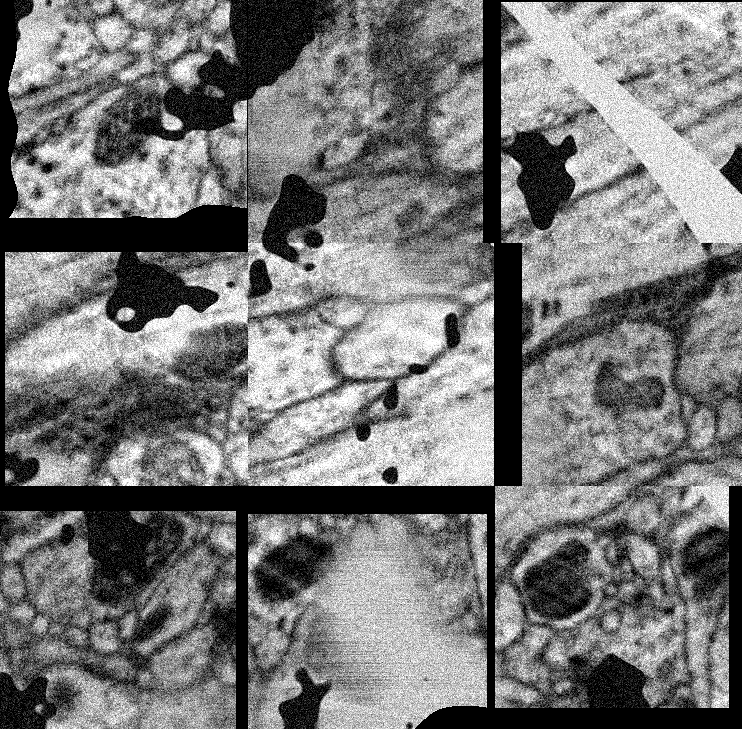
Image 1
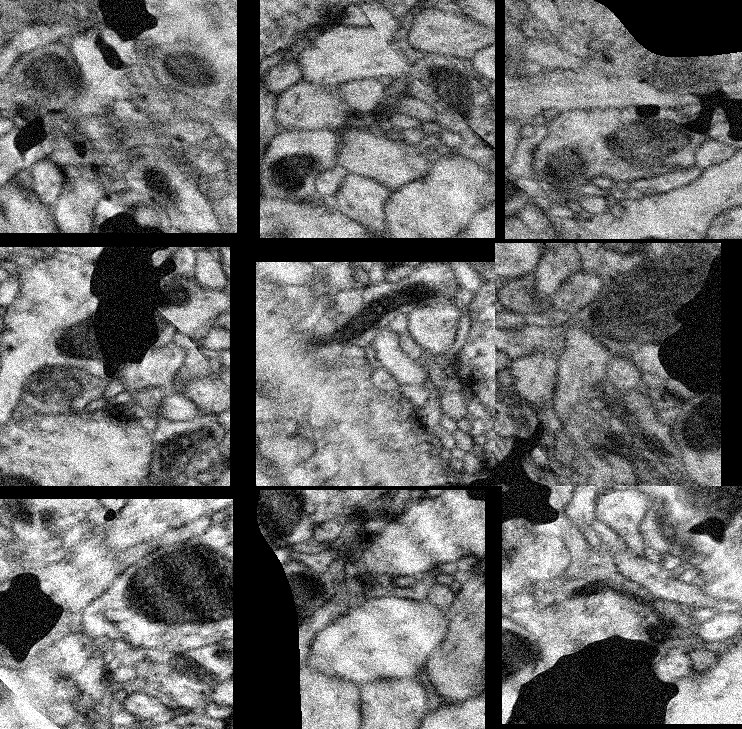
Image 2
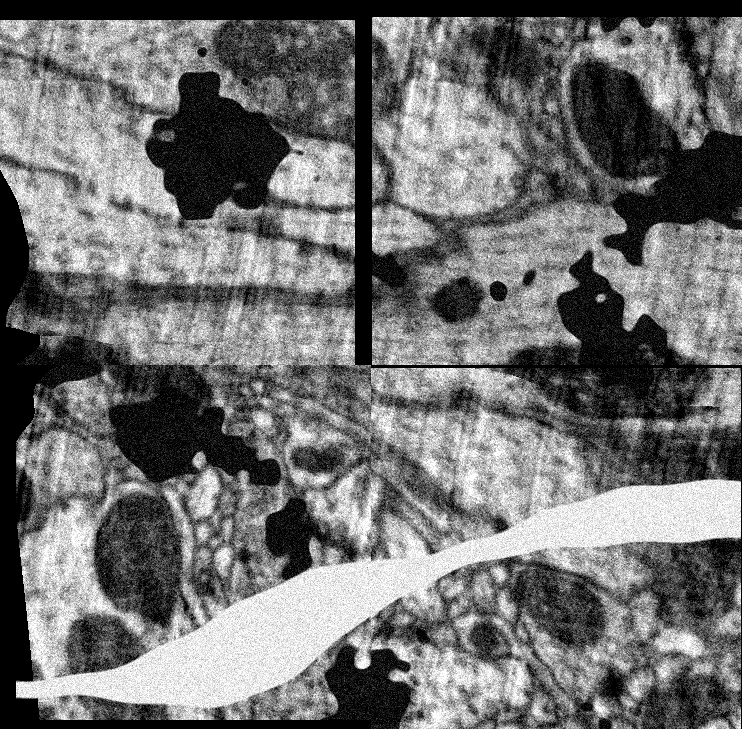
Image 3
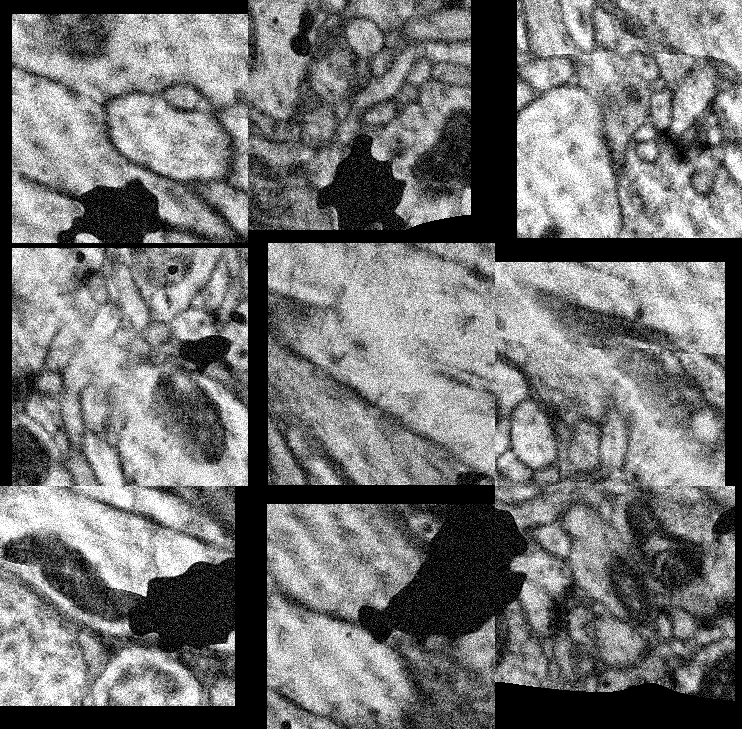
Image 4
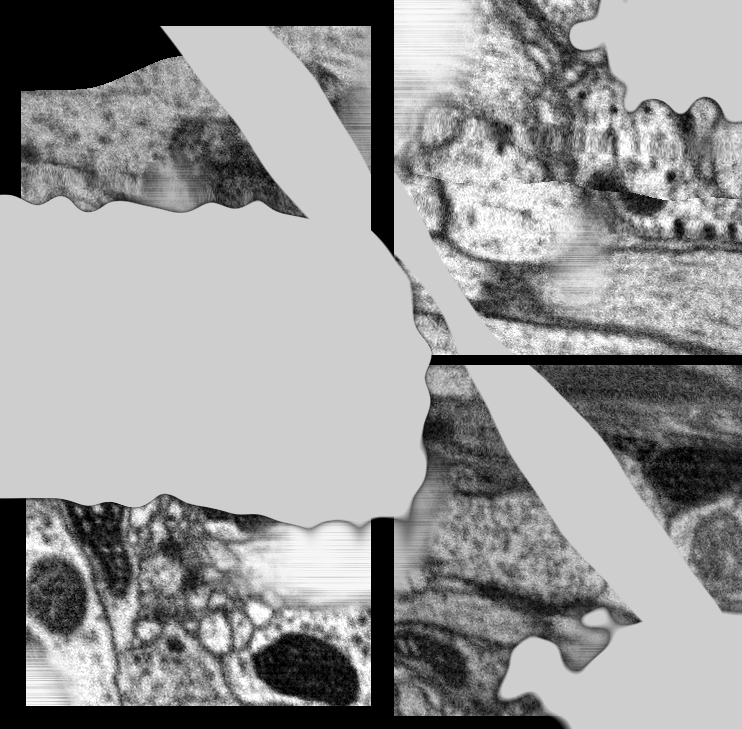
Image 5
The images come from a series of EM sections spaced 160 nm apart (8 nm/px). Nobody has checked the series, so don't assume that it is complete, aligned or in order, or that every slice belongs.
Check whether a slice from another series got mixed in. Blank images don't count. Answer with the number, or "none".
2

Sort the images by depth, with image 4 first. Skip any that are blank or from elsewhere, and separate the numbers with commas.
4, 1, 5, 3

